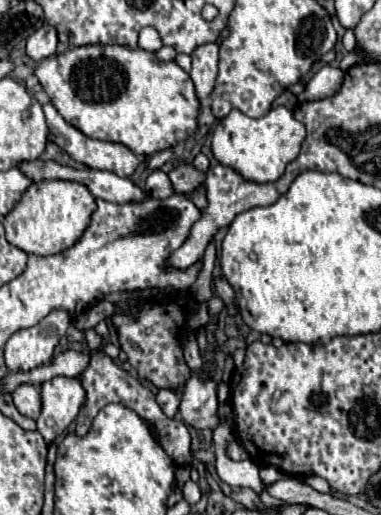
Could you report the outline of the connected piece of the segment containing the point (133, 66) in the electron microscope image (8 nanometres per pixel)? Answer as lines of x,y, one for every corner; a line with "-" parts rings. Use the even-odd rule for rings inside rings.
100,44
68,48
62,54
40,60
36,64
34,76
42,84
44,92
50,96
54,108
64,116
68,124
74,124
74,128
90,138
122,142
134,154
152,156
164,148
176,146
176,142
186,140
196,130
198,98
190,76
176,62
162,62
156,58
156,54
142,48
130,50
122,46

